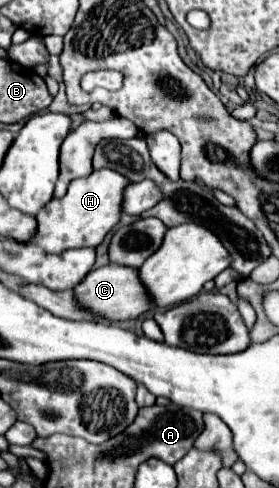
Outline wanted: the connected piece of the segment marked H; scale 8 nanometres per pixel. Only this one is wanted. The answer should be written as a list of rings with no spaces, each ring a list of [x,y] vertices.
[[[108,168],[94,170],[86,178],[76,178],[70,182],[66,196],[52,198],[38,214],[36,224],[38,230],[34,238],[30,238],[26,244],[38,246],[46,254],[62,254],[70,248],[96,248],[104,236],[112,230],[112,226],[120,220],[120,202],[122,202],[122,190],[128,184],[128,180]]]

